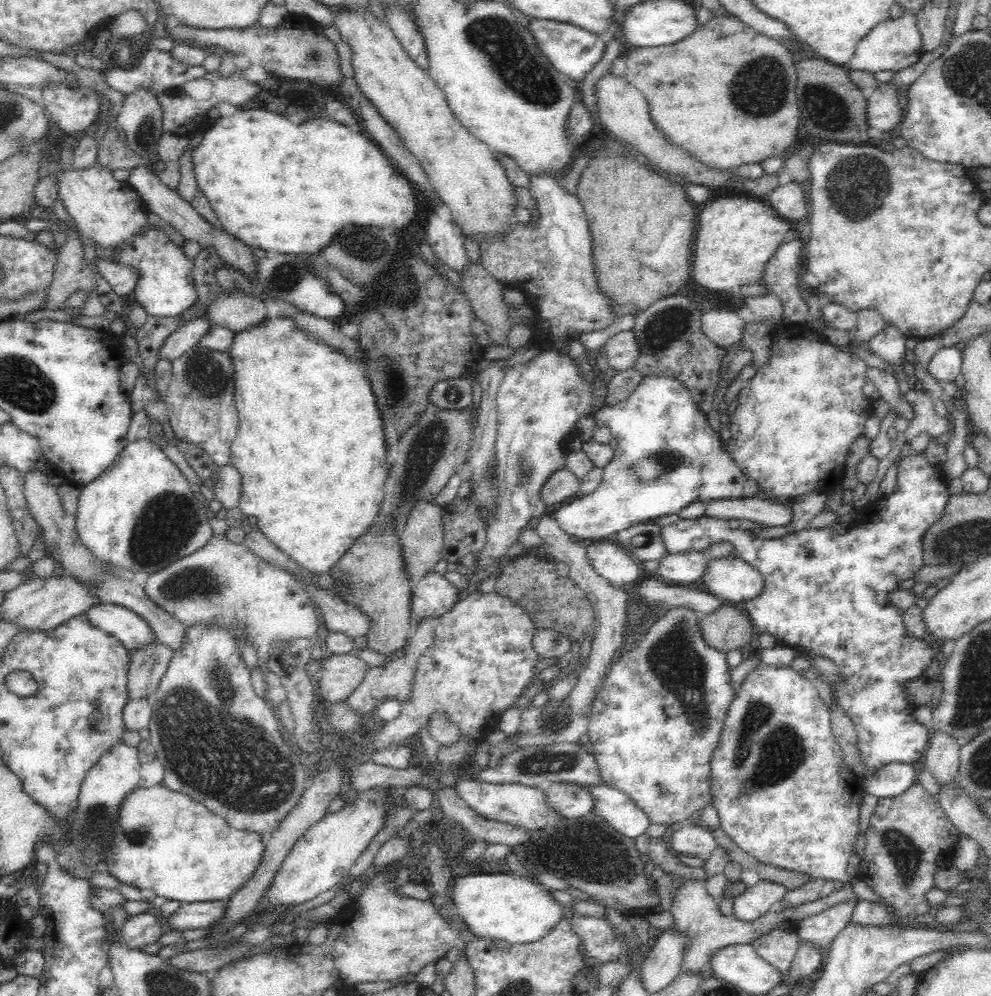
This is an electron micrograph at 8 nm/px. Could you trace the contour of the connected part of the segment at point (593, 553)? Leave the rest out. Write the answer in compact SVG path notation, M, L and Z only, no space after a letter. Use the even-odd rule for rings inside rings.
M610 538L586 542L586 547L586 561L590 567L614 588L630 586L643 577L641 564Z

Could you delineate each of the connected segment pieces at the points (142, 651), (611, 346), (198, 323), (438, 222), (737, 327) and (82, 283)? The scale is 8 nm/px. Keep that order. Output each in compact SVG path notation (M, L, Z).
M157 640L142 648L128 650L128 655L130 655L130 660L126 662L128 702L149 700L158 690L168 670L170 659L173 657L172 649Z
M631 331L618 332L602 349L591 355L592 360L599 354L604 355L609 367L617 372L632 368L638 358L638 344L634 334Z
M202 316L184 323L183 326L174 330L169 338L166 338L165 344L158 352L158 359L172 362L175 358L188 352L193 346L198 345L208 330L211 330L211 323Z
M435 209L426 218L427 241L436 254L452 269L464 271L469 266L469 259L464 249L463 234L453 220L442 209Z
M710 309L700 316L702 333L724 349L741 343L744 323L736 311Z
M68 228L70 234L68 234L66 244L58 249L58 264L56 266L56 272L54 272L54 278L51 285L46 290L46 298L44 298L44 304L40 306L38 310L65 310L64 302L68 300L68 297L78 290L84 290L90 294L93 290L96 292L97 280L93 270L89 268L87 260L84 260L84 250L82 249L81 241L78 239L78 234Z

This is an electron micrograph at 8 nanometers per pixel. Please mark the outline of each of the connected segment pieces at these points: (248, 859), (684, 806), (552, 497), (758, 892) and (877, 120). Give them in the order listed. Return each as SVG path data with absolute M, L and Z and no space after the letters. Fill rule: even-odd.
M160 783L154 787L144 788L138 785L133 793L127 796L127 799L123 802L122 810L120 810L120 816L118 816L117 831L111 840L111 851L109 852L109 859L107 860L107 868L105 870L111 870L116 874L116 878L124 884L132 885L137 888L148 888L157 894L157 899L164 898L170 899L173 903L197 903L197 902L212 902L212 901L225 901L230 898L252 874L260 860L262 860L263 849L262 846L262 835L256 834L245 830L234 830L230 826L226 826L226 820L210 814L206 810L206 806L202 806L200 802L192 802L190 796L186 794L178 794L174 791L170 791L166 786Z
M668 607L665 613L658 615L658 620L643 634L638 646L634 650L622 654L616 662L611 663L610 670L603 680L603 688L594 698L589 713L587 734L590 737L588 748L594 756L596 769L598 769L598 775L602 779L602 784L621 790L634 799L638 808L647 815L651 824L669 826L676 822L688 823L694 817L694 812L712 804L709 762L714 748L719 746L720 734L726 719L728 706L730 702L733 702L735 692L729 684L730 672L728 671L728 665L726 665L726 653L708 647L702 633L700 633L699 621L701 615L684 607Z
M566 465L562 467L546 479L546 482L542 482L542 488L538 492L540 500L551 508L580 490L581 480L578 480Z
M758 881L737 896L733 902L733 915L742 922L752 922L777 908L787 888L777 882Z
M882 83L876 90L867 92L866 124L882 132L889 132L901 123L904 110L898 106L900 86Z

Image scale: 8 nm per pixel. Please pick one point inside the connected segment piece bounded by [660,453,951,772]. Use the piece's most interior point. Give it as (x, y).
(835, 604)

